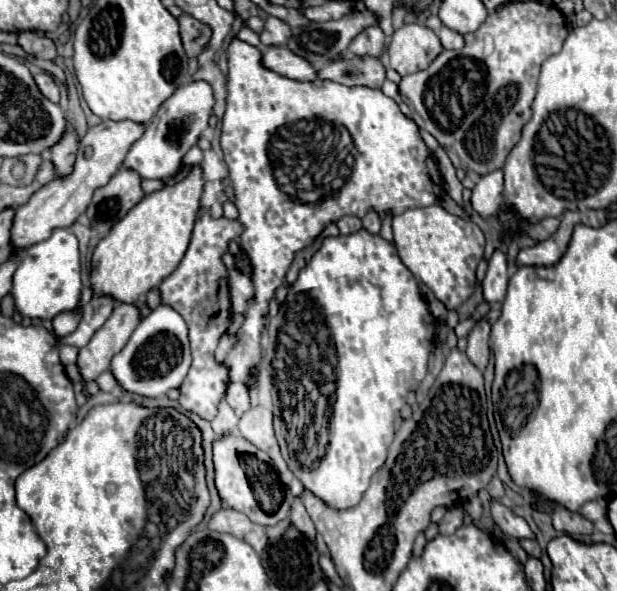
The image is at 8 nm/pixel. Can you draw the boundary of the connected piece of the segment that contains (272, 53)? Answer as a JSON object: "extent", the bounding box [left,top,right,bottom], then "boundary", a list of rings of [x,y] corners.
{"extent":[263,46,317,82],"boundary":[[[285,46],[265,48],[263,64],[267,68],[271,68],[273,72],[277,72],[281,76],[287,76],[287,78],[293,78],[293,80],[299,80],[299,82],[317,80],[317,70],[311,66],[311,62],[293,54]]]}

